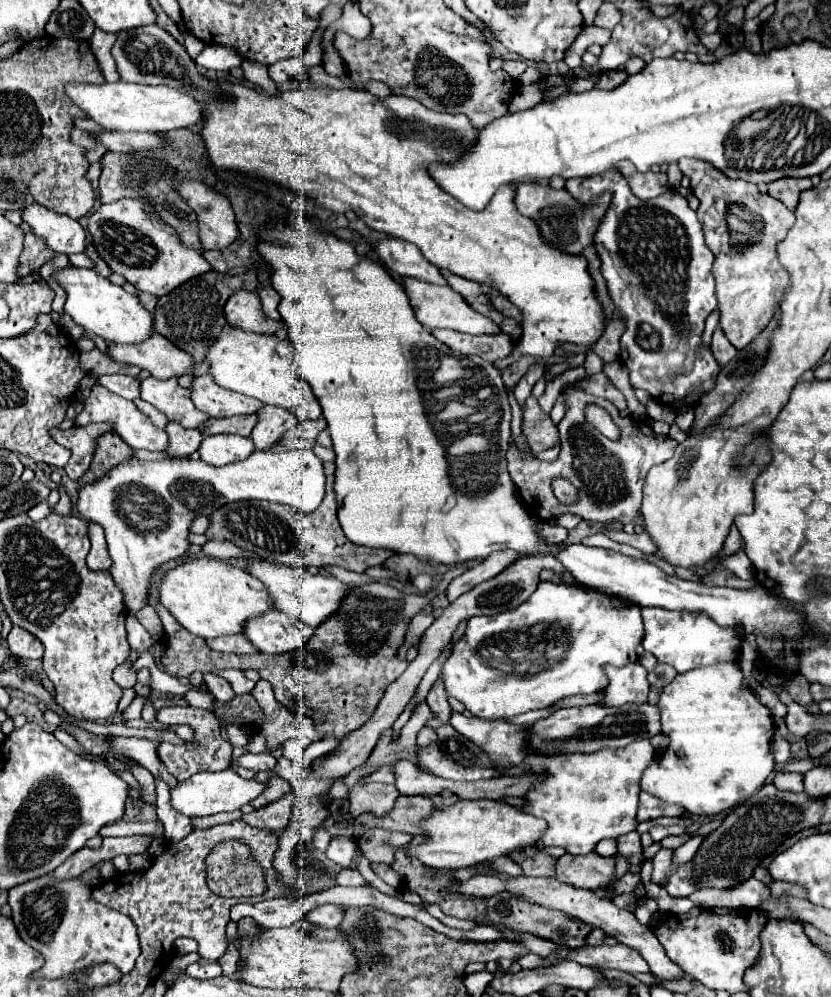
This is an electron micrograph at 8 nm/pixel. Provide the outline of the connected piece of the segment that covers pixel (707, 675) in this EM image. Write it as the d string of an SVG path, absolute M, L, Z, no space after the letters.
M718 663L676 675L672 683L664 687L656 707L660 709L660 725L670 739L670 745L660 755L654 755L650 767L642 773L642 791L680 805L694 815L718 815L736 807L742 799L750 799L750 795L768 781L776 765L770 751L776 733L774 719L766 705L762 705L750 691L740 689L740 681L742 671L738 663Z

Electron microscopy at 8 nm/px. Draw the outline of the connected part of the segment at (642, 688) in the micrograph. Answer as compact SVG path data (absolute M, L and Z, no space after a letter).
M628 663L626 667L604 667L608 677L608 687L604 689L604 697L600 705L624 705L624 703L646 703L648 697L648 681L646 669L640 663Z

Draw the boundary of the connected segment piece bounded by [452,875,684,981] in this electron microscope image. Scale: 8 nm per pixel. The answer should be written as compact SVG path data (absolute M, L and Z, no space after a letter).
M476 875L476 877L472 877L472 879L464 881L464 883L456 883L452 887L452 891L468 895L468 897L492 897L496 893L508 891L508 893L524 897L530 903L538 903L538 905L544 905L544 907L552 907L552 909L564 911L566 915L576 917L576 919L588 923L590 927L598 927L608 937L614 937L618 943L624 943L626 947L638 951L646 959L646 963L650 965L652 975L658 977L660 981L678 981L678 979L684 977L684 971L674 961L668 959L664 947L654 937L654 933L652 933L652 929L648 925L640 925L638 919L634 917L634 913L618 909L610 899L598 899L594 891L576 889L576 887L560 883L560 881L552 879L552 877L514 877L514 879L508 879L508 881L500 881L496 877L486 877L486 875Z

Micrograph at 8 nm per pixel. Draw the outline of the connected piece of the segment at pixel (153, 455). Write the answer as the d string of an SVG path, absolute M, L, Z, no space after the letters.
M134 450L133 452L133 456L138 458L138 459L142 459L142 460L146 460L146 461L158 461L160 459L163 459L164 457L170 457L170 458L174 458L171 455L169 455L168 453L166 453L166 451L162 451L162 452L153 452L153 451L149 451L149 450Z

